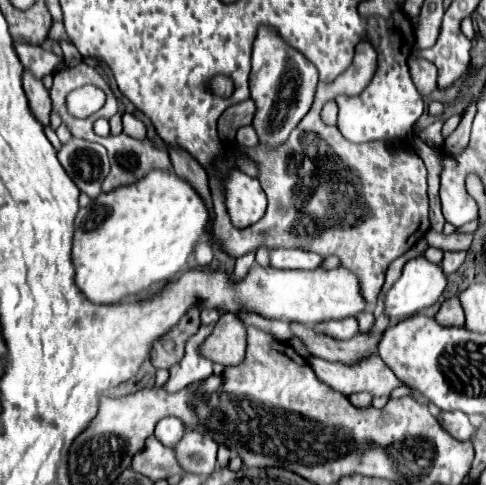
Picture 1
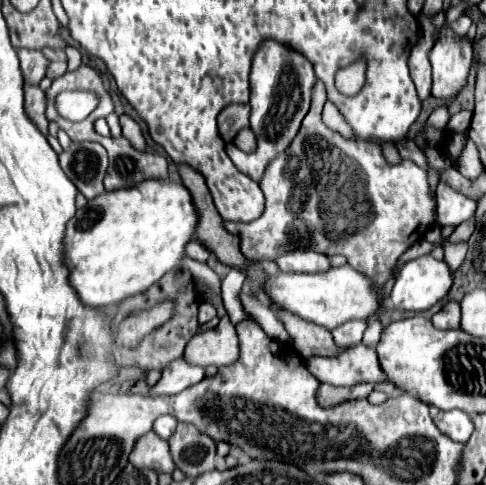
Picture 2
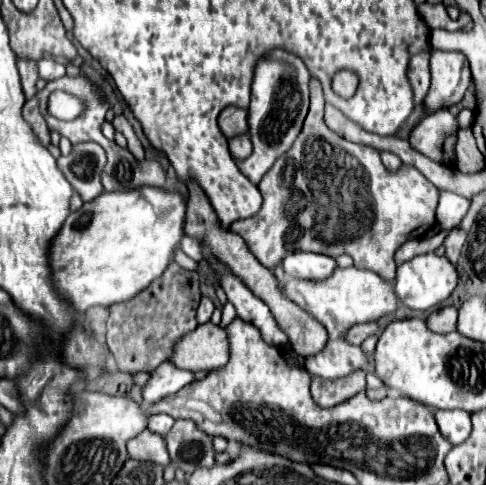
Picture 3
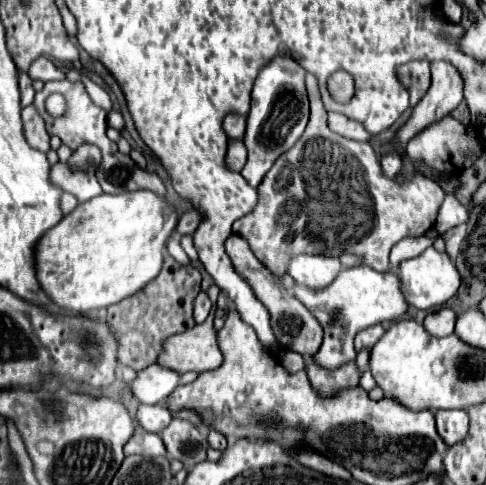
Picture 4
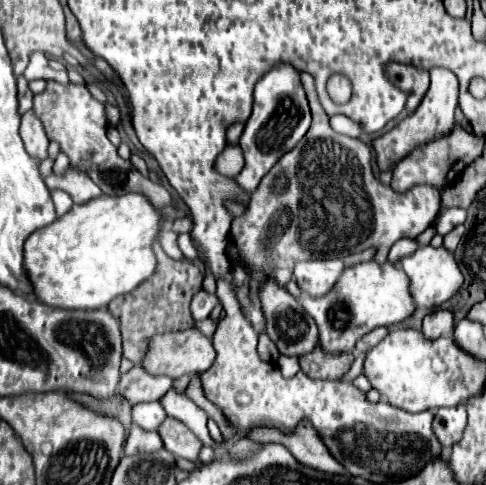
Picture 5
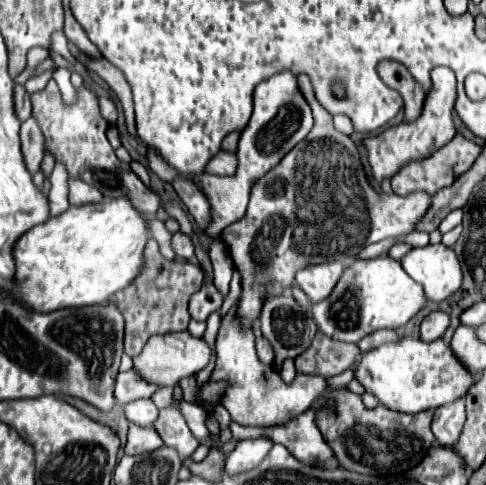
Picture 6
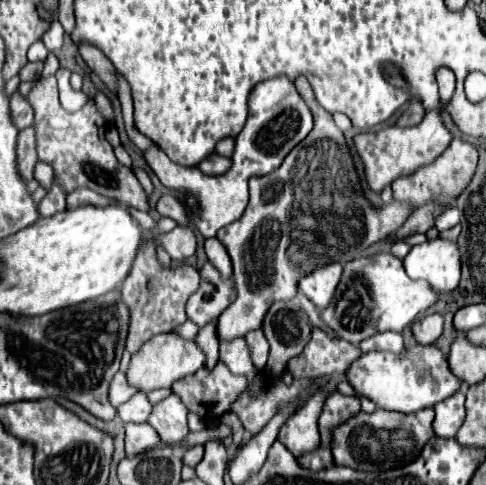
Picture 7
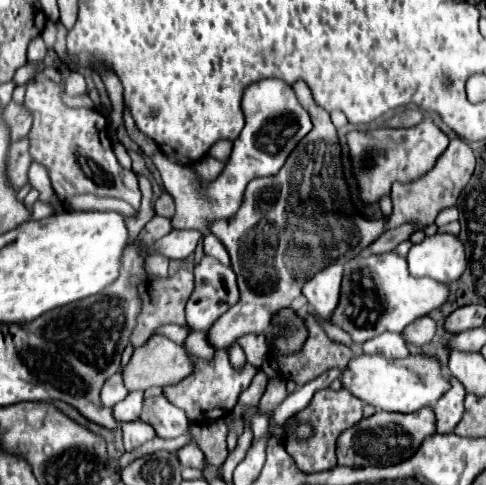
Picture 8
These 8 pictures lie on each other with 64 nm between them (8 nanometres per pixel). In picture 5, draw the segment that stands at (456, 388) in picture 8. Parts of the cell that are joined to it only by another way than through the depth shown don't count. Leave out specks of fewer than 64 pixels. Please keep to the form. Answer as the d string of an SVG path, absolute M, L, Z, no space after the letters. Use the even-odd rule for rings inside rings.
M462 404L454 408L440 408L434 416L434 434L440 438L444 448L450 448L462 438L466 422L466 408Z

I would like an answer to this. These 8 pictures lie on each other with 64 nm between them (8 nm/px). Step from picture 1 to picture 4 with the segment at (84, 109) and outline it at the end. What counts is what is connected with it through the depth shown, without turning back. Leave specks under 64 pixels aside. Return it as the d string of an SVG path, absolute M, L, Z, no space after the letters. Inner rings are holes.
M52 94L52 96L48 96L48 100L46 100L46 110L52 114L52 116L62 116L64 112L66 112L66 108L68 108L68 104L64 102L66 98L62 96L62 94Z

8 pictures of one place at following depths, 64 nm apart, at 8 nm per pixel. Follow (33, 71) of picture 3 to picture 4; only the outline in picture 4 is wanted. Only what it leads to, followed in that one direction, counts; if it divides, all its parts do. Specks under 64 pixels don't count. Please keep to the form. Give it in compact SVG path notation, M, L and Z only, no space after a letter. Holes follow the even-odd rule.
M20 70L20 76L18 76L18 80L20 80L22 106L28 106L28 104L32 104L32 100L34 100L34 88L32 88L32 78L28 76L28 72L26 72L26 70Z

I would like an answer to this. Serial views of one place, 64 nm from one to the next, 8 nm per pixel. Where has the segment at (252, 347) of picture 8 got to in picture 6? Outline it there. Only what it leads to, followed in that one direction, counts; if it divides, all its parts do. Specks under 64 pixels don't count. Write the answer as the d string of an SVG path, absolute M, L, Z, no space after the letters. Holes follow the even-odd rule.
M254 332L254 334L256 334L256 352L258 352L260 360L262 360L264 364L272 364L272 360L274 360L274 350L272 350L270 342L264 338L262 332Z

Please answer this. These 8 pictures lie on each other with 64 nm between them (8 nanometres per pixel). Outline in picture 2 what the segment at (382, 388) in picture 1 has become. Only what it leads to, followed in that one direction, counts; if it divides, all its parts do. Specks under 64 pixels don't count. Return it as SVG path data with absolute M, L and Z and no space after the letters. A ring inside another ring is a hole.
M350 346L336 358L308 358L306 366L320 382L332 386L376 386L390 382L386 372L380 368L376 350L368 346Z

